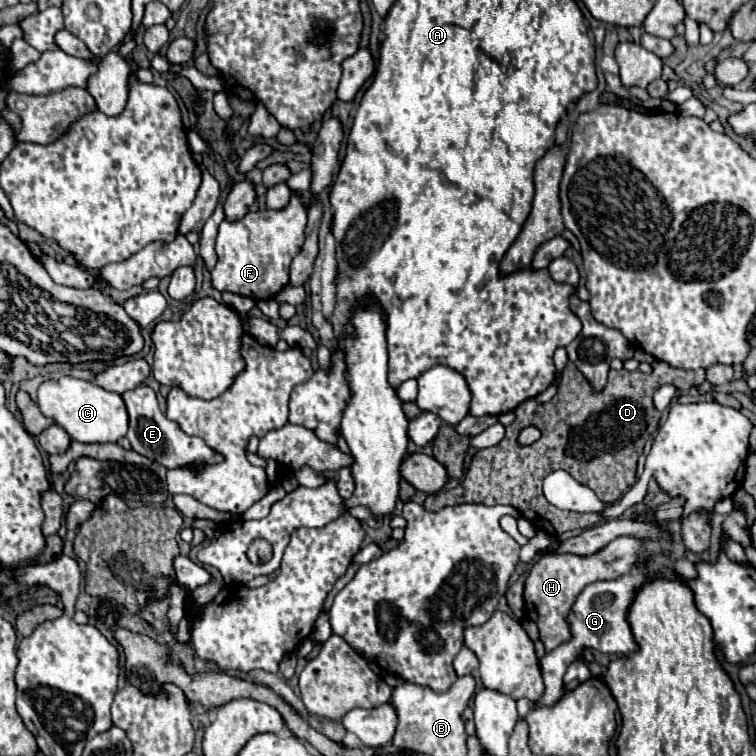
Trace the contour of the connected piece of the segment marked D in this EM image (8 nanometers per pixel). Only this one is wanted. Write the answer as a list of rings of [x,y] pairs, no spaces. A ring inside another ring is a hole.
[[[568,362],[564,376],[558,386],[558,394],[546,402],[538,404],[534,398],[522,402],[514,410],[516,420],[506,428],[506,436],[500,444],[492,448],[478,450],[468,466],[464,480],[452,488],[430,494],[424,500],[426,510],[440,510],[442,506],[454,506],[458,502],[482,502],[486,506],[510,504],[522,516],[526,516],[532,526],[544,530],[552,536],[562,536],[574,530],[586,530],[602,522],[598,514],[580,514],[570,510],[560,510],[552,506],[542,494],[542,480],[554,470],[568,470],[578,482],[590,486],[604,504],[616,502],[626,488],[636,482],[636,462],[650,440],[652,432],[658,428],[660,412],[652,406],[652,394],[656,388],[674,382],[698,382],[706,380],[706,370],[680,370],[666,362],[654,362],[652,374],[642,374],[640,370],[610,370],[608,386],[602,392],[594,392],[580,370]],[[578,396],[584,406],[580,412],[566,412],[566,402]],[[538,426],[542,438],[532,446],[518,446],[516,438],[522,428]]]

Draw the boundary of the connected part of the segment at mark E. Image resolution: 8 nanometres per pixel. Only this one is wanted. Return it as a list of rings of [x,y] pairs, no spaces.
[[[138,386],[134,390],[128,390],[122,394],[122,400],[126,404],[128,416],[130,416],[130,428],[128,428],[128,440],[132,444],[132,450],[162,464],[166,470],[174,468],[198,468],[204,464],[218,464],[222,462],[222,454],[210,448],[204,438],[200,436],[190,436],[186,434],[176,422],[168,420],[160,408],[158,400],[152,388],[148,386]]]

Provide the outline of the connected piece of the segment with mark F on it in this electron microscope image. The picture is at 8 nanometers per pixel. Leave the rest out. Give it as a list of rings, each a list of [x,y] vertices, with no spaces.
[[[292,194],[284,210],[248,212],[238,222],[222,222],[216,238],[218,262],[212,270],[212,284],[220,292],[234,292],[254,300],[270,300],[288,284],[292,258],[304,244],[306,206]]]

